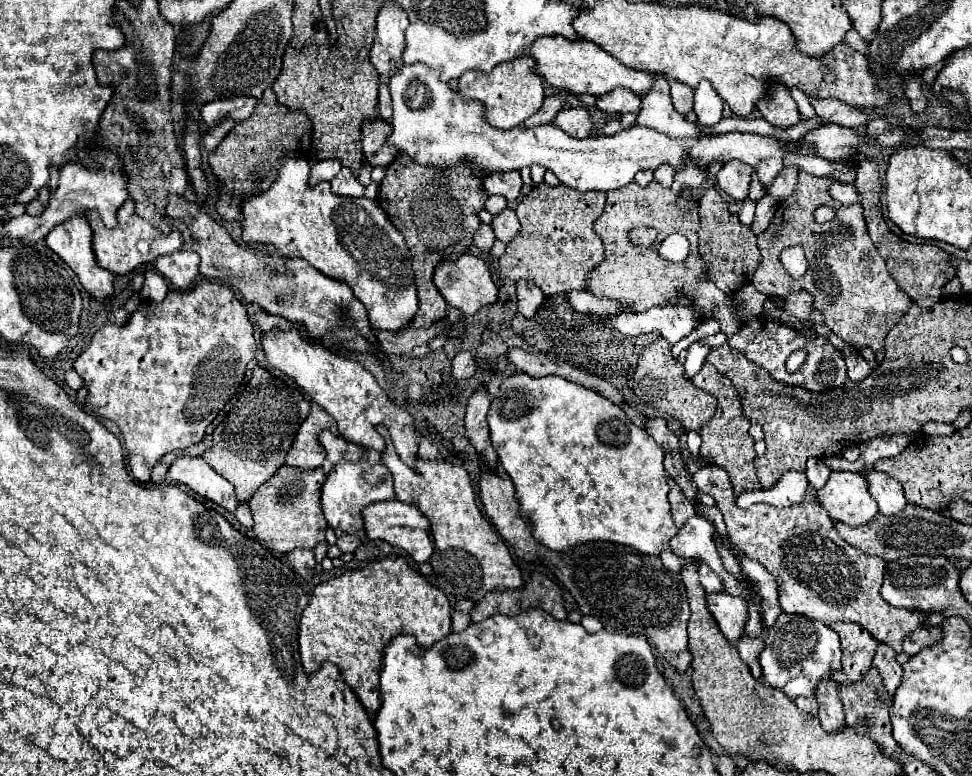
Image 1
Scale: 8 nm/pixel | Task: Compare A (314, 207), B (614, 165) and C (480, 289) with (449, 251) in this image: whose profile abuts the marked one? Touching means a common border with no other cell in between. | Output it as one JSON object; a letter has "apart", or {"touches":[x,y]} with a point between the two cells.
{"A":{"touches":[409,255]},"B":{"touches":[440,168]},"C":{"touches":[432,276]}}

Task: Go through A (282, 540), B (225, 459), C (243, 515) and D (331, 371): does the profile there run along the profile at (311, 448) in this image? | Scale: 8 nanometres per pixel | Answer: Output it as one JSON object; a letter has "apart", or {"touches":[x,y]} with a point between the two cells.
{"A":{"touches":[303,468]},"B":{"touches":[296,433]},"C":"apart","D":{"touches":[329,415]}}

